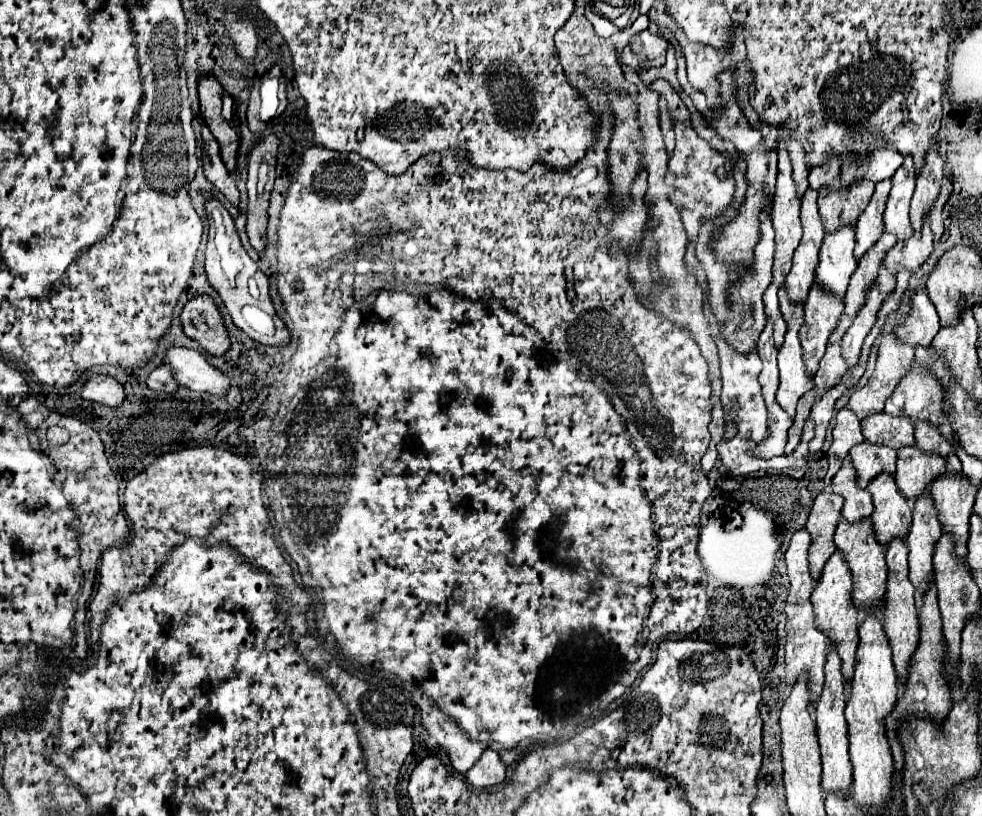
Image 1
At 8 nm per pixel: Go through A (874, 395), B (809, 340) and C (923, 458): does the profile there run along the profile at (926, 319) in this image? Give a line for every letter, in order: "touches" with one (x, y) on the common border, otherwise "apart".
A: touches (902, 340)
B: apart
C: apart

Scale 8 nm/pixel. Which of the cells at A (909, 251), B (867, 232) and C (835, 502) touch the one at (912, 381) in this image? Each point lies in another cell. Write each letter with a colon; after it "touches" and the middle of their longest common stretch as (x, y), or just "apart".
A: apart
B: apart
C: apart

